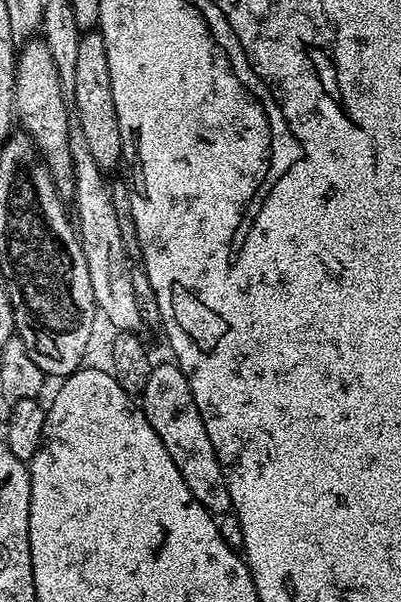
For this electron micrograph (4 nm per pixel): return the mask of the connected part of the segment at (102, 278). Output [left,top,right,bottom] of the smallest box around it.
[68,130,144,333]

